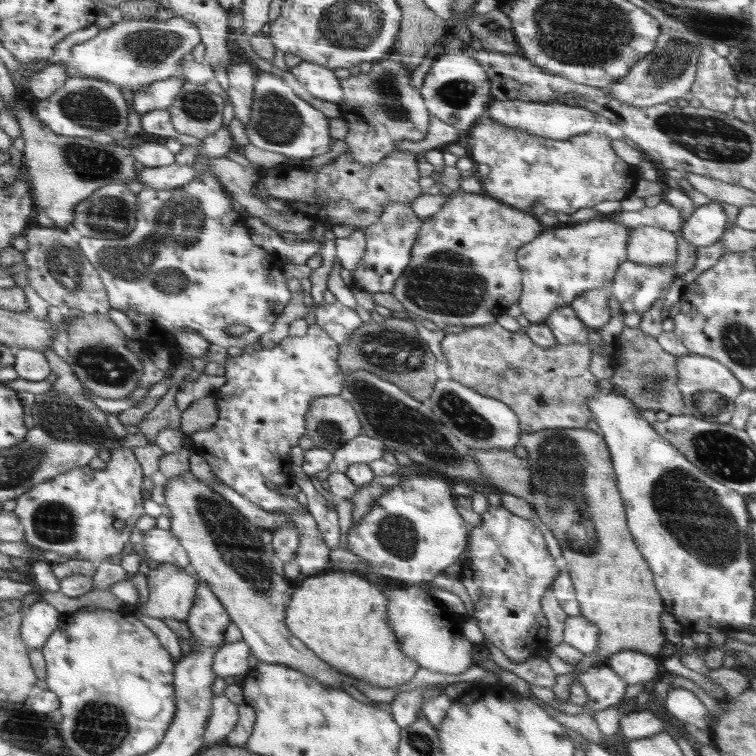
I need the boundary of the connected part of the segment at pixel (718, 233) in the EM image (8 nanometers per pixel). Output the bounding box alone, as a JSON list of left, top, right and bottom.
[680,201,728,246]

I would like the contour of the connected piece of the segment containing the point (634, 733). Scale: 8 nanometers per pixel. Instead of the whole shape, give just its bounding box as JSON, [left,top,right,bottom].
[619,710,665,741]

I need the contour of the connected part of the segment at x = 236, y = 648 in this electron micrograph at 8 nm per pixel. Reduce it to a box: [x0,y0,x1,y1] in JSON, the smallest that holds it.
[212,640,251,678]

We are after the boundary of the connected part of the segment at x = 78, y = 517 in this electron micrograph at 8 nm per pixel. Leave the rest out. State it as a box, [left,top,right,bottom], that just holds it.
[12,446,145,564]

